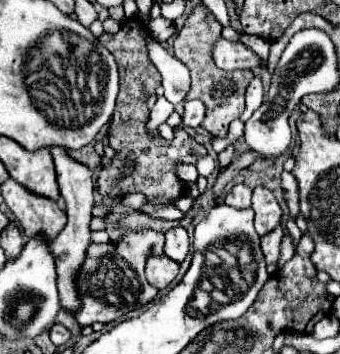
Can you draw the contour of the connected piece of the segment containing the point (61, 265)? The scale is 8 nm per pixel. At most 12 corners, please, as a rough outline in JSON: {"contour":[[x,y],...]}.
{"contour":[[51,148],[67,226],[51,242],[61,308],[81,308],[77,272],[91,242],[93,174]]}

